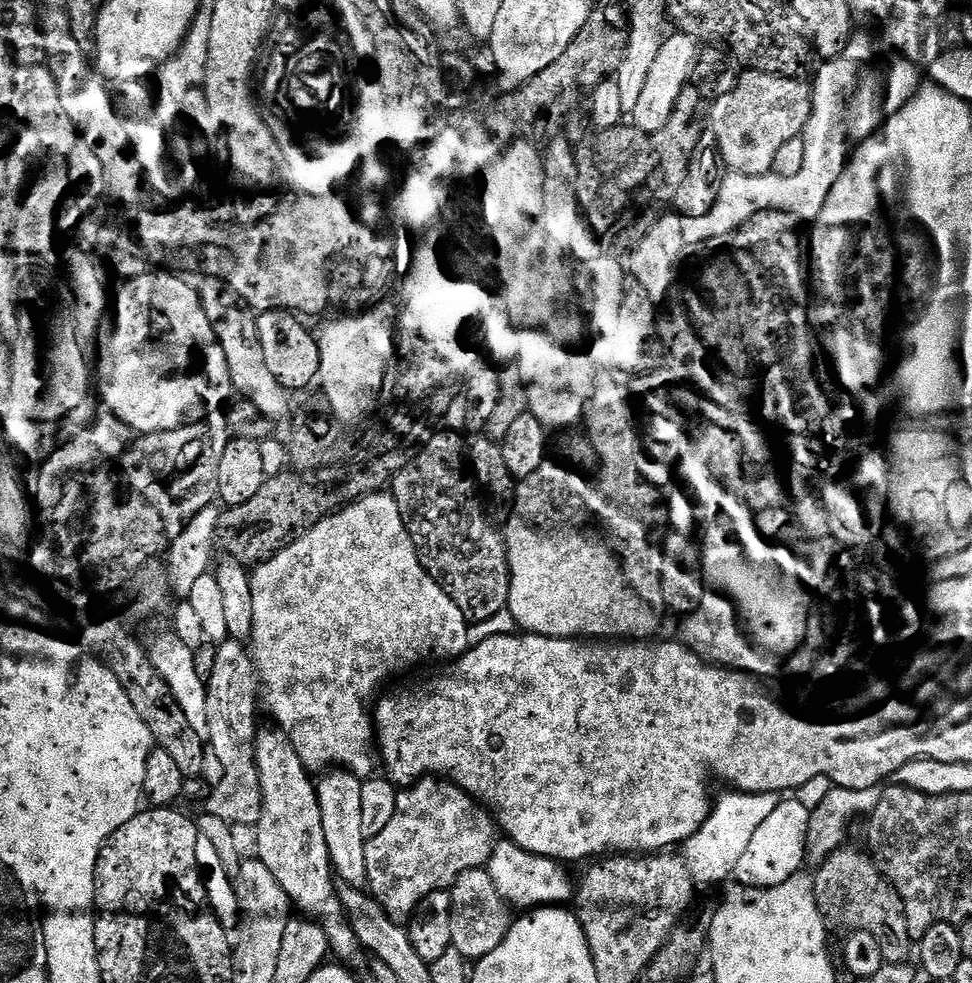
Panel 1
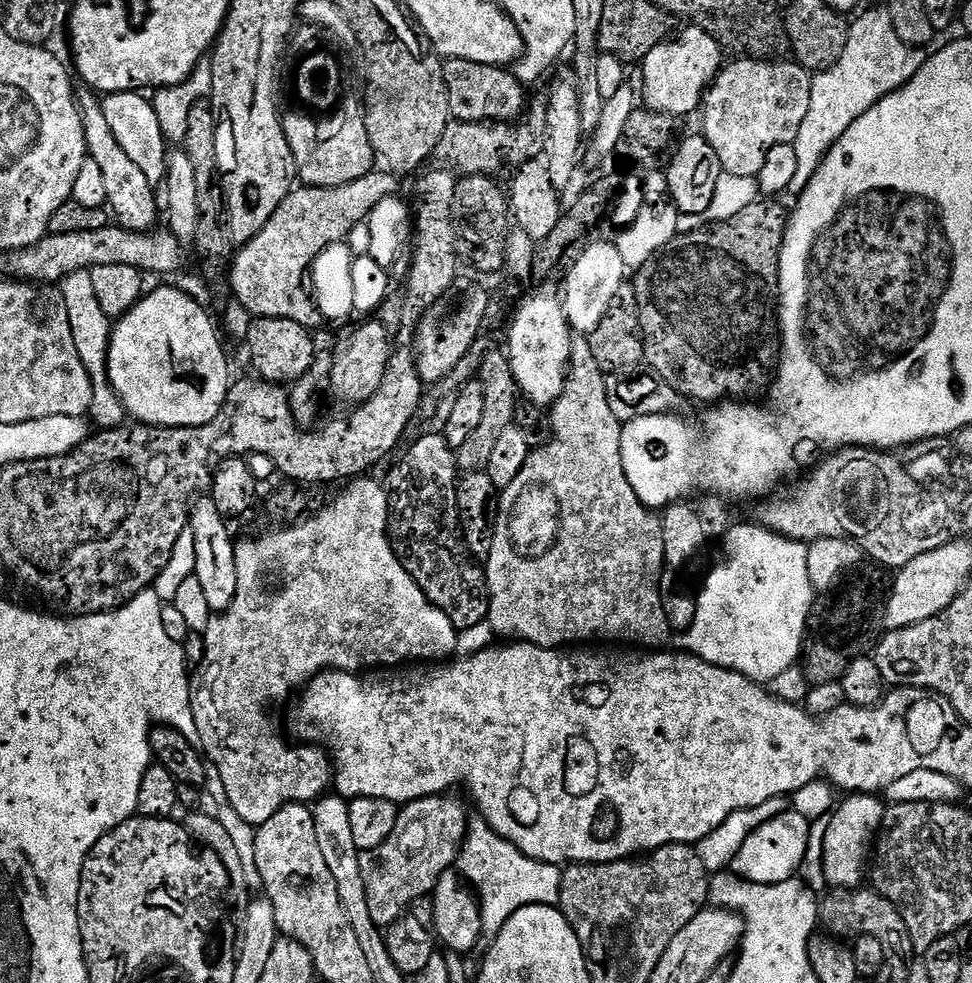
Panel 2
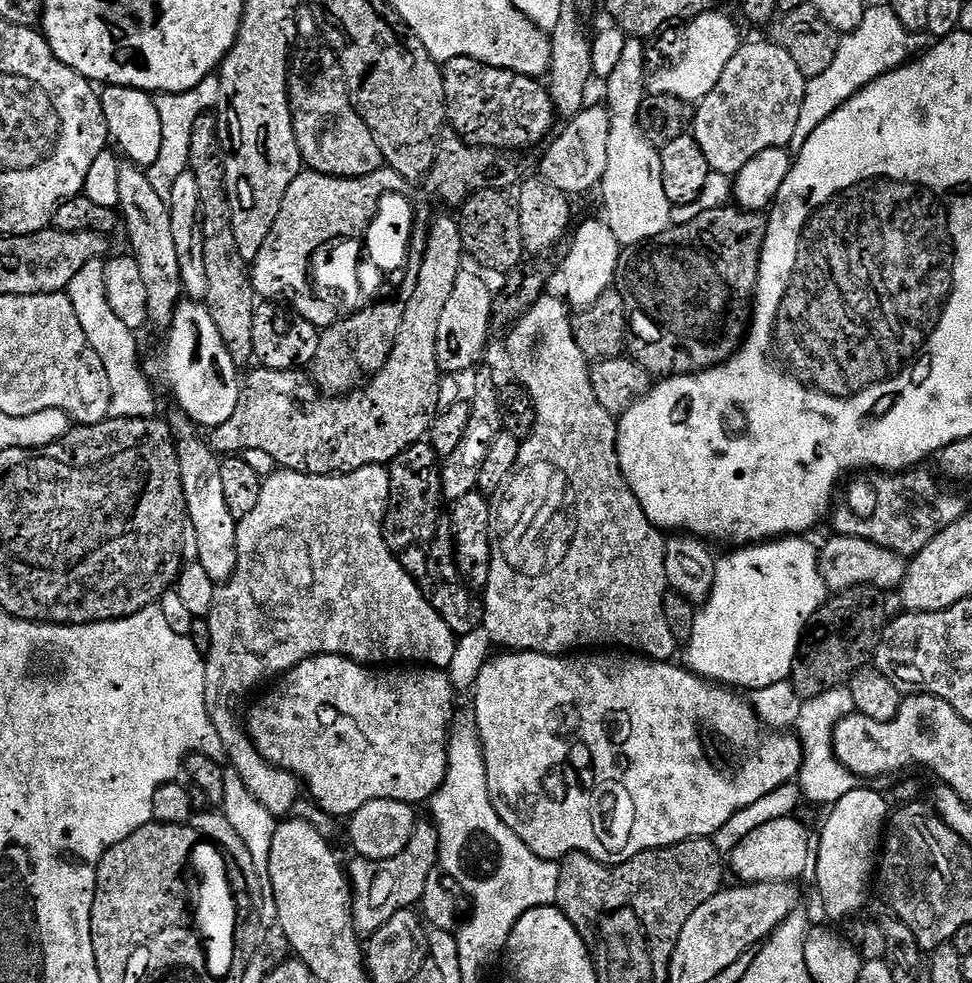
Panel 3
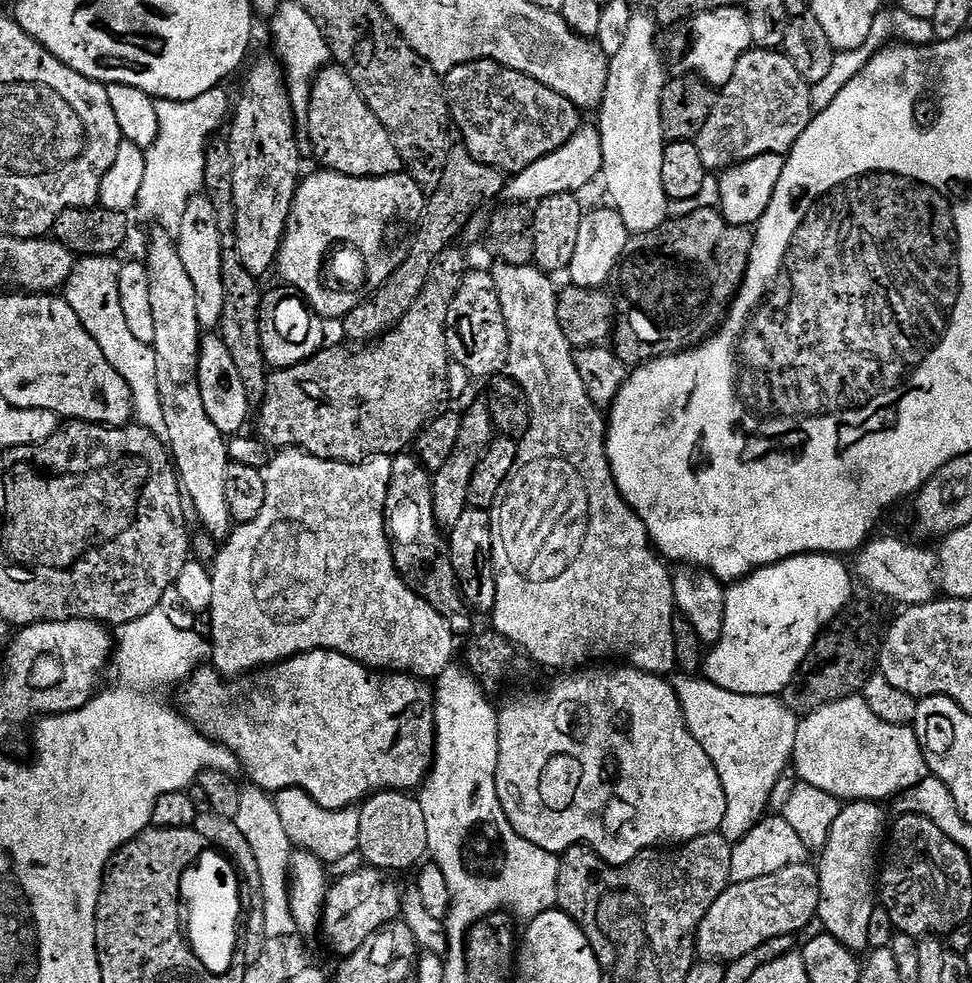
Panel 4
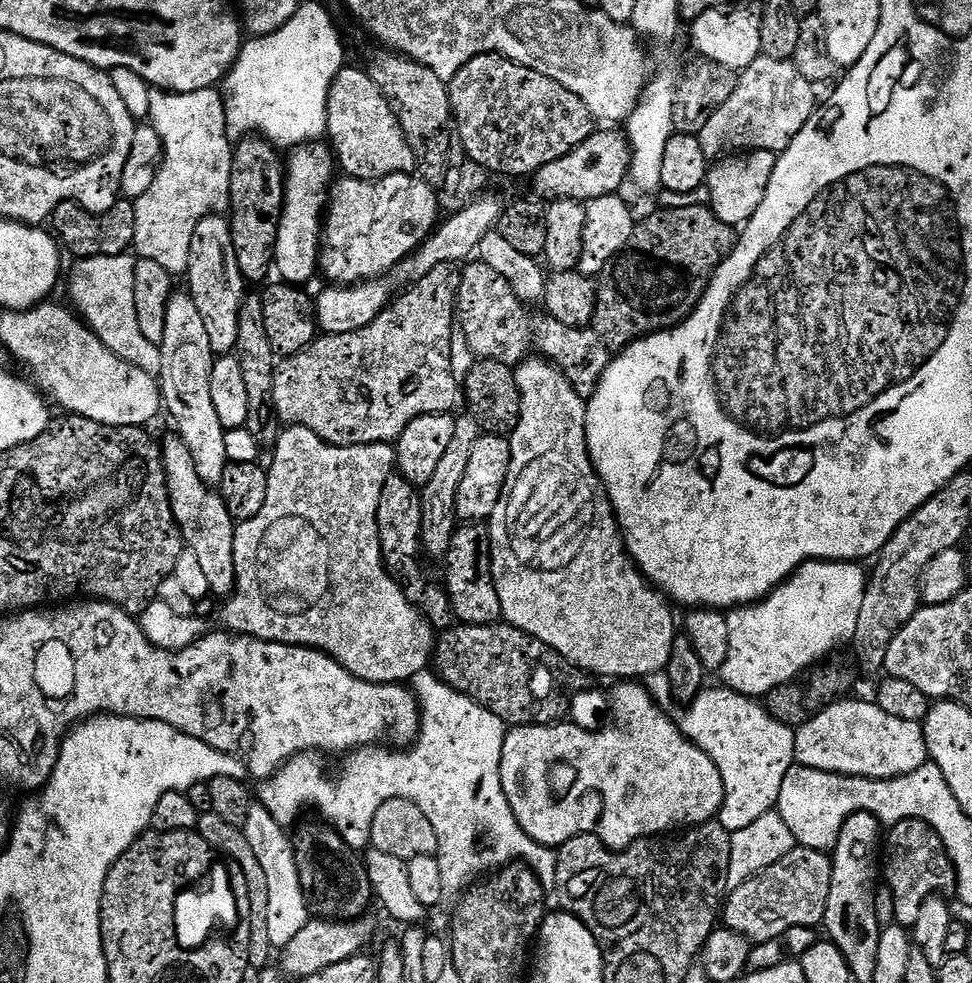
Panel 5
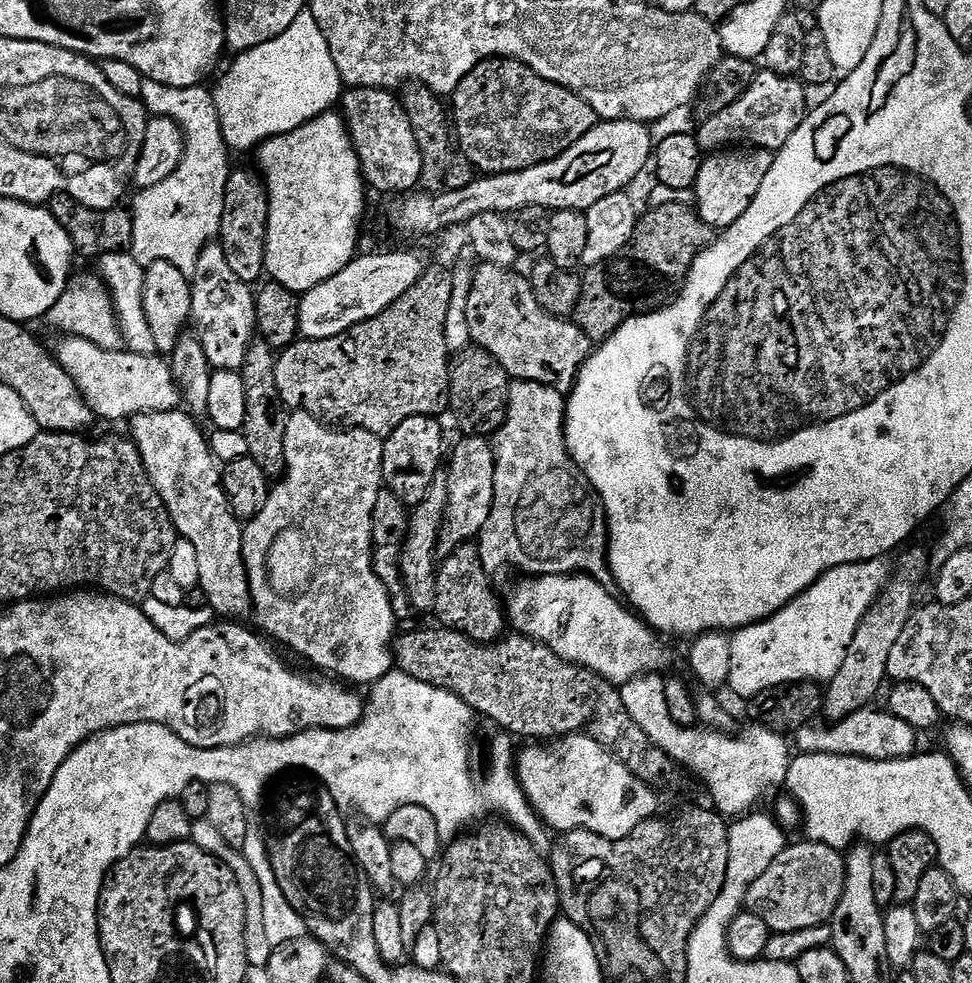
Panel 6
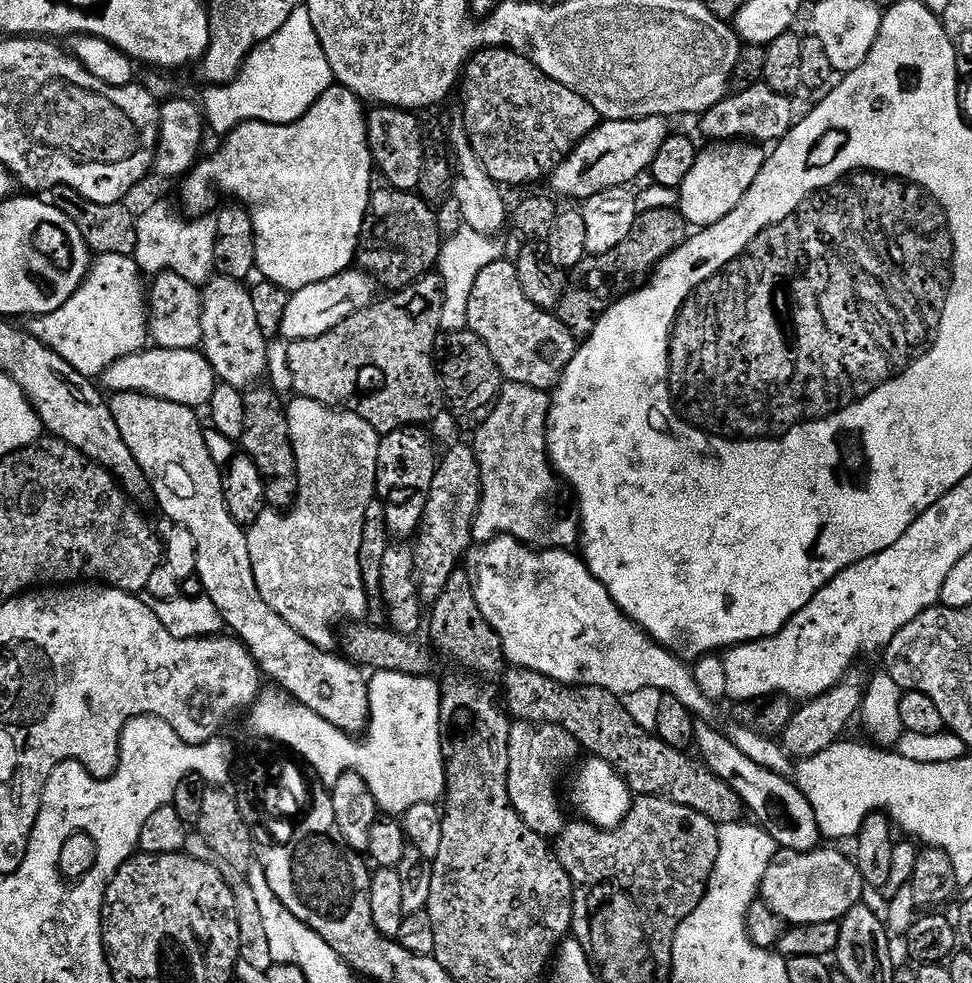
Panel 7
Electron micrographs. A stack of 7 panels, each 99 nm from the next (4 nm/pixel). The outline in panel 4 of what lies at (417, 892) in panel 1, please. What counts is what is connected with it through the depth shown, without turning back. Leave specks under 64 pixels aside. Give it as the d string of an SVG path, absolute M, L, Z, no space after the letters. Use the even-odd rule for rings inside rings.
M360 866L357 872L344 876L333 883L328 889L324 900L324 915L322 917L322 936L328 939L328 944L340 955L346 958L370 938L382 926L392 923L400 916L402 888L395 884L389 873L371 866Z

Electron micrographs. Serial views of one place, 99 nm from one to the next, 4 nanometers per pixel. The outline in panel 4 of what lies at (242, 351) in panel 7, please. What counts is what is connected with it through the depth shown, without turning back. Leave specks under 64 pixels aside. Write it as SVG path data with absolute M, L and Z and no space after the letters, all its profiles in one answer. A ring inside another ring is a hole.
M207 194L190 198L175 241L182 266L186 266L190 282L194 282L194 294L198 294L198 322L201 329L219 329L222 308L226 302L226 288L222 278L222 254L225 247L224 236L218 230L218 214L214 214L214 202L210 202Z

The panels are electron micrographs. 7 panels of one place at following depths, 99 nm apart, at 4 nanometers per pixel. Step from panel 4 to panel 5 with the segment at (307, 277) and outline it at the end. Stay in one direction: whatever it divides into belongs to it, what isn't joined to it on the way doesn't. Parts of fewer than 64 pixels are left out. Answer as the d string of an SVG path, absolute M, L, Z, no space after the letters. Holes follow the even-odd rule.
M352 177L337 179L329 191L329 203L324 220L324 247L318 261L321 273L333 285L355 285L358 281L367 281L381 277L382 273L399 267L403 260L413 254L423 244L420 232L429 237L434 232L442 216L435 189L427 181L408 178L405 184L395 188L391 177L382 181L363 181Z

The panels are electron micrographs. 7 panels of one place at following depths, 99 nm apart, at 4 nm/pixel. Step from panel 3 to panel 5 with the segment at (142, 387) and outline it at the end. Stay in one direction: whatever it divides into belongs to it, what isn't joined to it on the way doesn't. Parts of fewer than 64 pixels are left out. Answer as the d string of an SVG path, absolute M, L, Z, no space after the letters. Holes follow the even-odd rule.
M131 253L79 257L68 280L68 290L81 319L116 357L158 376L162 368L159 345L149 341L138 323L134 308L134 270L137 259Z

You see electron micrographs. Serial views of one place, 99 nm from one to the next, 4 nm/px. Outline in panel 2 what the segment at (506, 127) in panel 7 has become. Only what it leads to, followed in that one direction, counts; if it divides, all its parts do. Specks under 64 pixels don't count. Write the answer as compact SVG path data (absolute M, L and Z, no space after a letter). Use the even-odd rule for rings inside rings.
M449 57L444 63L449 115L459 122L497 123L519 119L528 104L525 85L499 65L470 62Z

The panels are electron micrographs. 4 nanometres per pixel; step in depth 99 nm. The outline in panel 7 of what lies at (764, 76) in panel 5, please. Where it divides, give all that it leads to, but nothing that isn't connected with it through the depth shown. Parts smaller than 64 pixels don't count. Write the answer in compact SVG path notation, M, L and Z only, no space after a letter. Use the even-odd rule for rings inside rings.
M763 82L744 86L736 91L725 96L722 102L718 102L709 112L699 117L700 132L705 136L705 141L779 142L783 140L794 123L791 104L793 101L789 97L775 93Z

